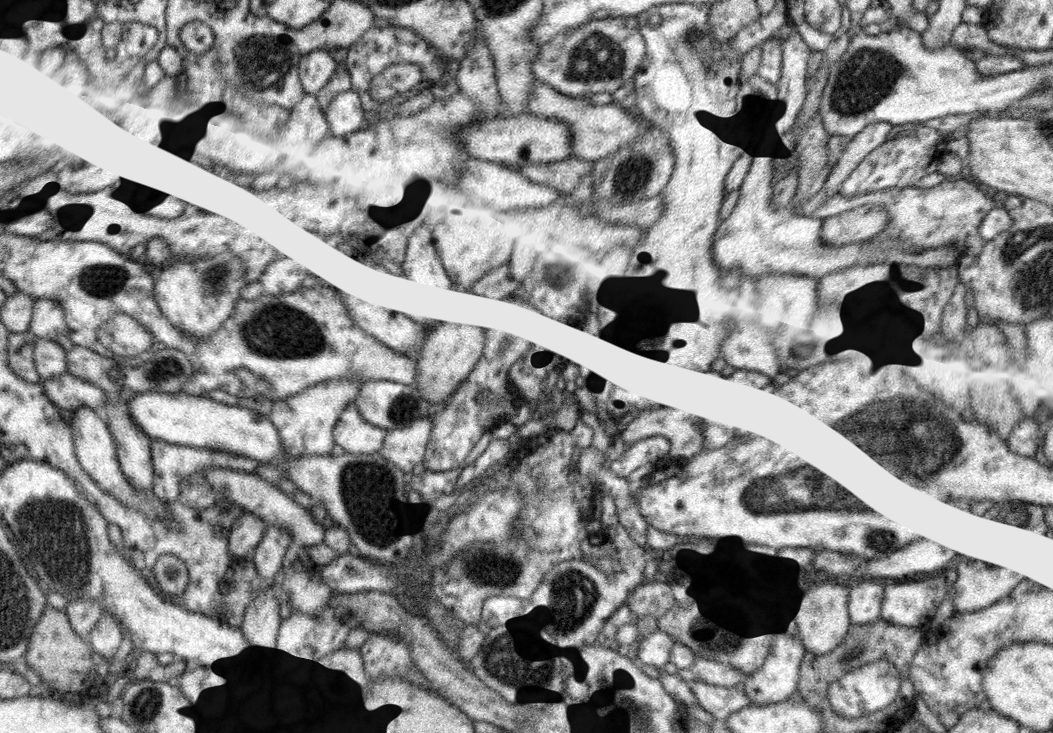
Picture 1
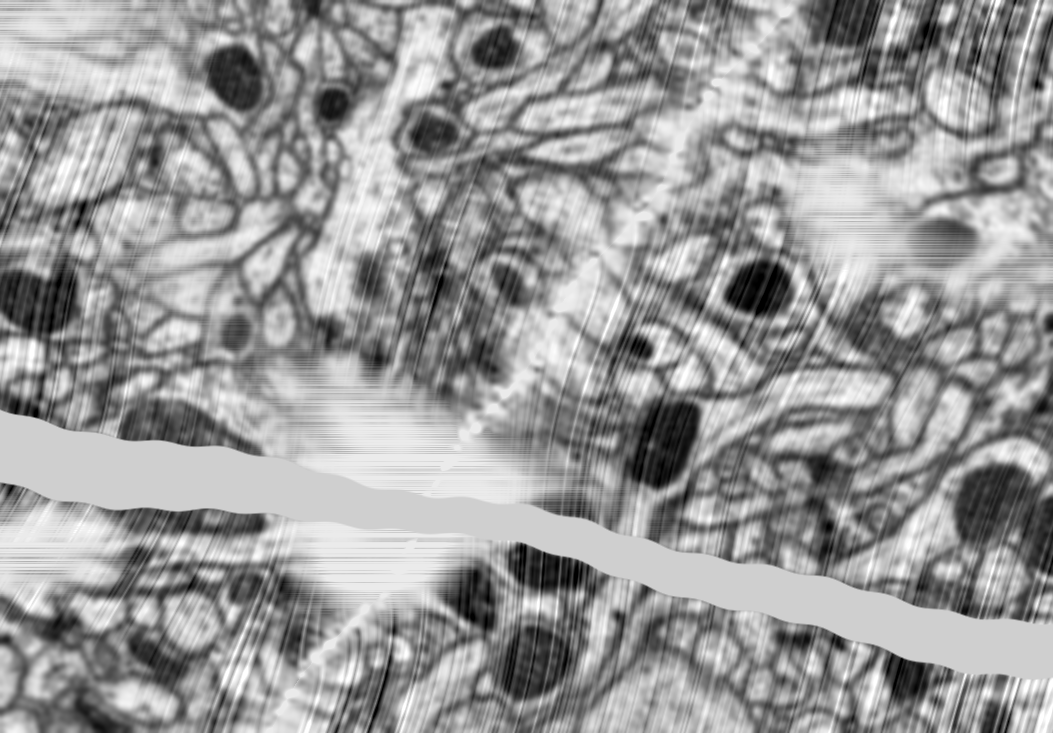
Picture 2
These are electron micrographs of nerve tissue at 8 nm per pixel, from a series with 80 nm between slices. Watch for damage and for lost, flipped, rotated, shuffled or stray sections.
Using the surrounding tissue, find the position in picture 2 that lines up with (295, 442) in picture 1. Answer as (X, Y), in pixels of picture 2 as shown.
(750, 391)

